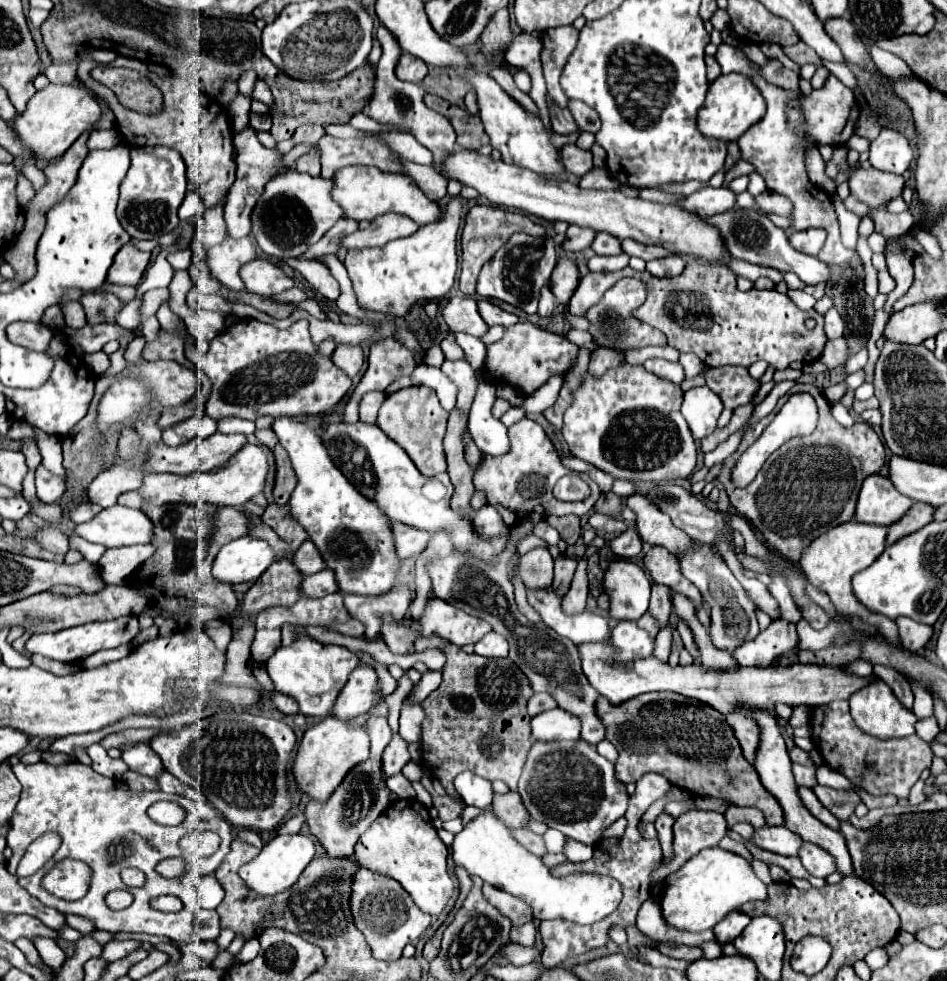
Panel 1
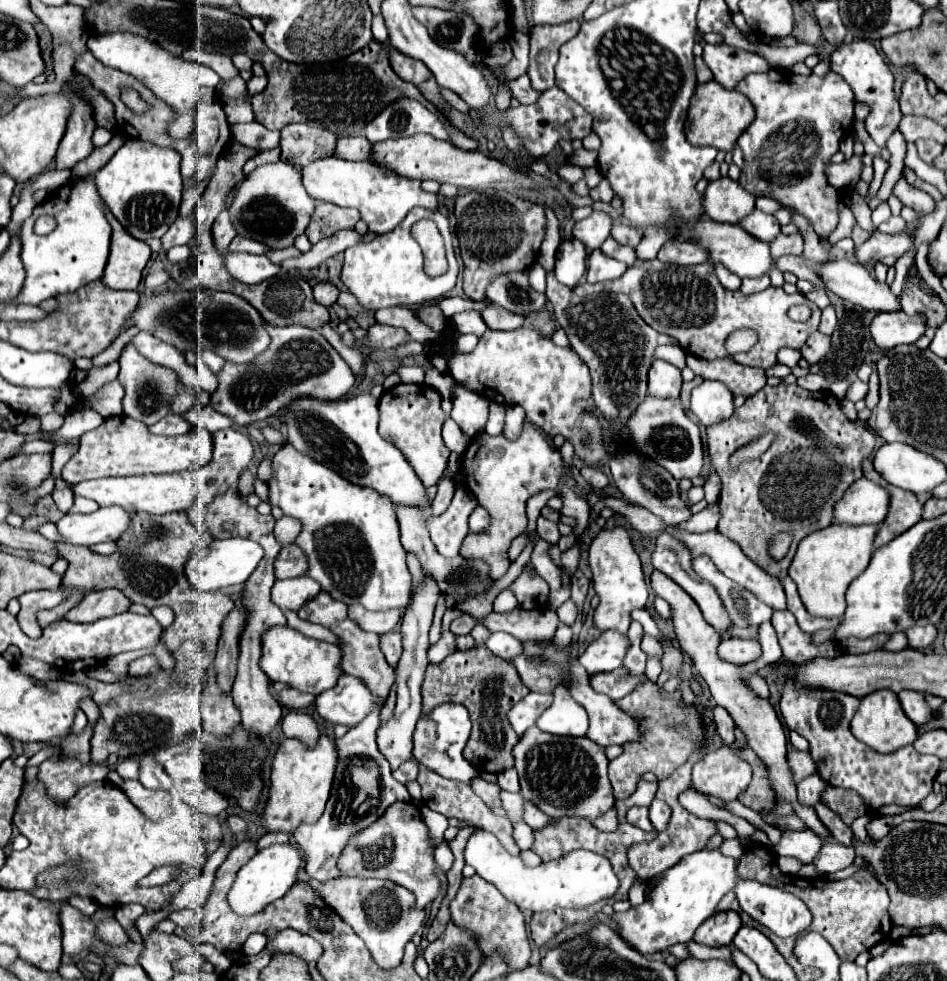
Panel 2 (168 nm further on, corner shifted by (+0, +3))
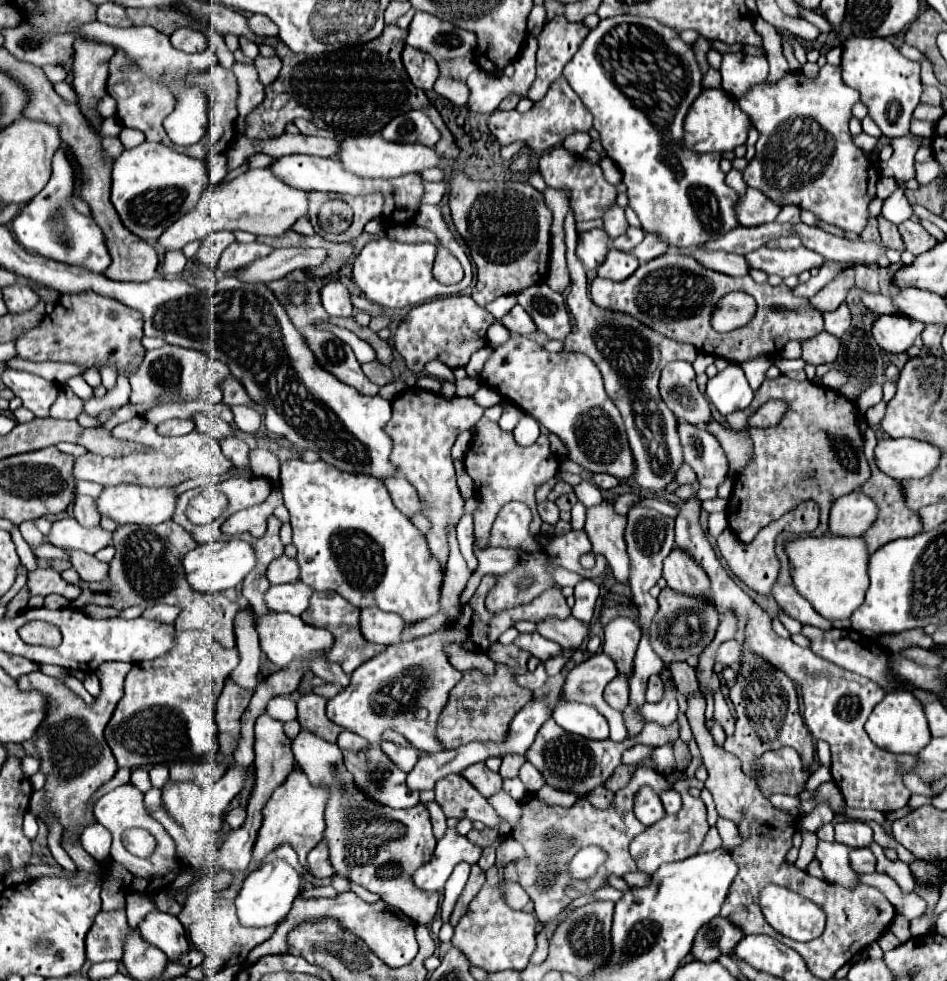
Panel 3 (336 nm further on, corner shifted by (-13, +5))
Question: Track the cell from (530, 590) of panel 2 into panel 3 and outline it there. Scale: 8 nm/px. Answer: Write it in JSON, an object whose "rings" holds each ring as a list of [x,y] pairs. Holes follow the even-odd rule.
{"rings":[[[484,575],[474,597],[462,607],[458,619],[444,631],[434,631],[424,637],[400,641],[396,645],[386,647],[382,653],[378,653],[378,657],[372,657],[370,661],[362,663],[350,675],[350,685],[328,701],[326,705],[328,719],[340,725],[342,729],[348,729],[368,739],[370,745],[380,745],[382,735],[386,731],[396,731],[404,735],[412,743],[412,747],[420,751],[428,751],[428,753],[444,751],[434,735],[434,727],[438,715],[442,713],[448,701],[448,691],[462,679],[462,671],[450,665],[444,649],[448,645],[460,645],[462,649],[472,649],[468,641],[480,641],[480,651],[486,653],[490,645],[494,645],[506,629],[514,627],[516,621],[540,623],[548,617],[556,617],[556,619],[570,617],[570,607],[566,605],[566,599],[558,587],[544,591],[530,605],[520,605],[492,615],[484,607],[484,597],[494,583],[496,579],[492,575]],[[418,707],[426,707],[430,715],[426,719],[416,719]]]}

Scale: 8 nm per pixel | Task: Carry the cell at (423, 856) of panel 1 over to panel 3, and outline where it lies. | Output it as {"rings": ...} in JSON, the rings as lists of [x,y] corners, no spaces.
{"rings":[[[308,731],[296,735],[292,741],[292,753],[312,785],[326,785],[326,789],[330,789],[324,813],[324,841],[330,849],[334,875],[346,877],[348,881],[378,893],[388,905],[398,907],[414,923],[428,925],[436,915],[440,897],[438,893],[414,887],[412,883],[412,873],[430,861],[436,847],[428,809],[422,803],[410,809],[390,809],[370,801],[370,797],[358,793],[354,777],[350,777],[350,771],[344,765],[340,747]]]}

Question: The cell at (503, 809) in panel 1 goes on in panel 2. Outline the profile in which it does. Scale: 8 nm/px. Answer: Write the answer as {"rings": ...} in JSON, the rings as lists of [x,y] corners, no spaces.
{"rings":[[[477,777],[477,779],[473,779],[473,791],[483,799],[483,803],[489,807],[489,809],[499,809],[501,807],[501,797],[499,797],[499,793],[501,793],[501,789],[499,789],[499,785],[495,785],[495,783],[487,783],[485,779],[481,779],[481,777]]]}

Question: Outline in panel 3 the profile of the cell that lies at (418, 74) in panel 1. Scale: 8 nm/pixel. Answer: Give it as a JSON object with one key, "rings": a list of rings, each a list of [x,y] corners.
{"rings":[[[406,45],[402,51],[402,61],[404,61],[404,67],[410,75],[410,81],[418,89],[428,91],[434,87],[434,81],[438,79],[438,65],[432,55],[420,53],[418,49]]]}

